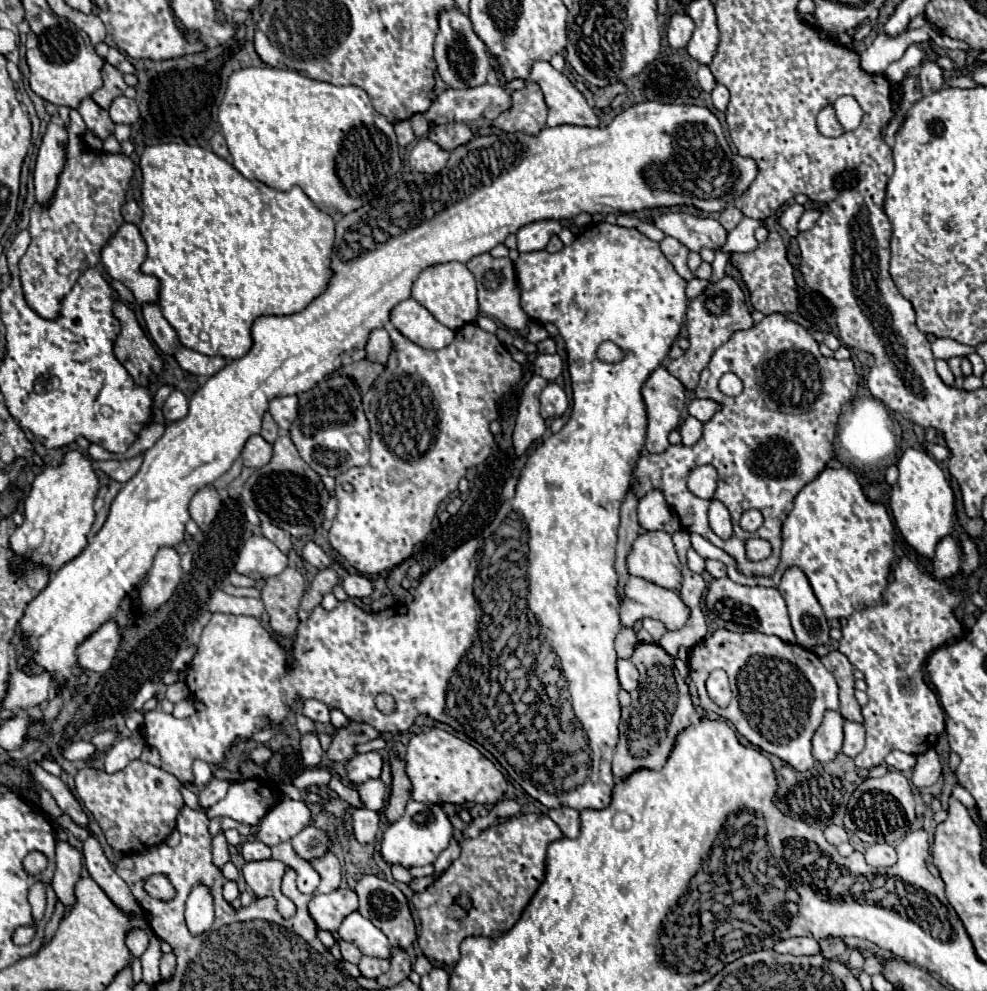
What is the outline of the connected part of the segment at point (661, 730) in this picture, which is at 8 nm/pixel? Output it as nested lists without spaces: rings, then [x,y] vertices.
[[[638,643],[630,661],[640,671],[640,685],[636,695],[632,693],[632,705],[622,709],[620,741],[612,761],[616,781],[630,777],[638,769],[660,771],[676,745],[678,733],[690,725],[690,717],[694,713],[688,685],[682,681],[672,657],[662,647]]]

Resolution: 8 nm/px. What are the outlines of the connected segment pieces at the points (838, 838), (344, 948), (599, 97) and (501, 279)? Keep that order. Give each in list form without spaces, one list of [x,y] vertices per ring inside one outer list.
[[[828,825],[826,831],[824,831],[824,835],[826,835],[828,843],[832,843],[832,845],[840,845],[842,841],[848,841],[844,827],[838,827],[838,825]]]
[[[338,939],[338,945],[340,945],[340,953],[342,953],[342,957],[344,957],[346,961],[350,961],[350,963],[358,963],[358,961],[360,961],[362,953],[358,951],[356,945],[352,945],[352,943],[348,943],[348,941],[342,941],[342,939]]]
[[[622,82],[610,84],[608,87],[602,87],[602,89],[596,89],[596,91],[594,91],[594,105],[596,105],[596,109],[608,107],[614,97],[625,93],[626,90],[627,86]]]
[[[490,253],[472,257],[466,267],[472,271],[474,279],[476,279],[476,287],[478,287],[478,307],[484,315],[498,319],[500,323],[504,323],[508,329],[514,331],[522,331],[524,327],[528,327],[528,315],[522,311],[520,307],[520,289],[516,283],[516,273],[514,273],[514,263],[508,257],[496,259]]]

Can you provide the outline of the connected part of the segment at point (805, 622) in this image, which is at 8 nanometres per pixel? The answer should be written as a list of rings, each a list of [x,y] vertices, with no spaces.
[[[788,567],[782,575],[778,591],[788,605],[788,615],[798,645],[804,649],[810,649],[812,645],[824,645],[830,639],[830,627],[804,571],[798,567]]]

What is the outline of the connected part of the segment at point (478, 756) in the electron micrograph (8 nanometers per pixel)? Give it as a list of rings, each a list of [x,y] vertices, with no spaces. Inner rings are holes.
[[[438,727],[416,733],[410,739],[406,747],[406,775],[412,781],[412,799],[430,801],[432,805],[434,803],[494,805],[496,801],[502,799],[508,785],[502,771],[474,745]]]

